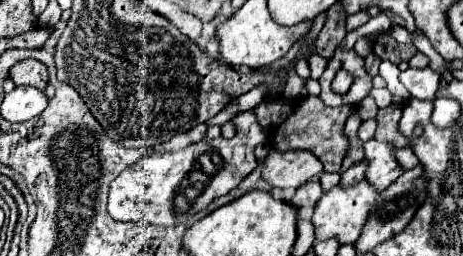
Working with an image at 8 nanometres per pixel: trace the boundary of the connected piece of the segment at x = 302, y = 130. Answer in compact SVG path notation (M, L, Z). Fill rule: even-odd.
M306 97L302 99L294 113L272 133L272 147L278 151L294 151L294 149L304 149L314 153L322 165L326 173L336 173L342 165L342 159L346 157L350 143L348 137L344 135L344 123L348 119L348 115L354 111L354 107L350 105L342 105L342 107L326 107L320 97Z

